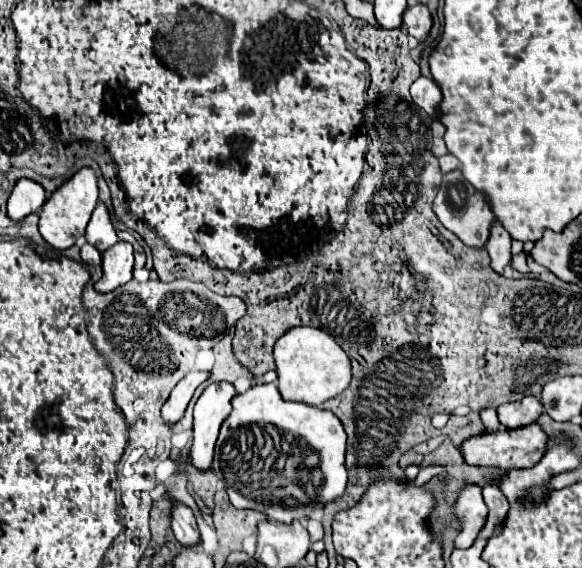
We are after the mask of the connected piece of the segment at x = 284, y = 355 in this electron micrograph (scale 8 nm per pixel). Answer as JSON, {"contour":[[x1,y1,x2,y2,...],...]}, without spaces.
{"contour":[[293,327,293,329,289,329,275,345,275,361,277,361,277,375,279,375,279,381,277,381,279,393,283,395,283,399,289,399,289,401,299,401,305,405,319,407,327,399,345,391,351,383,351,361,349,361,349,357,333,341,333,337,329,337,329,333,325,333,323,329,315,329,315,327]]}

